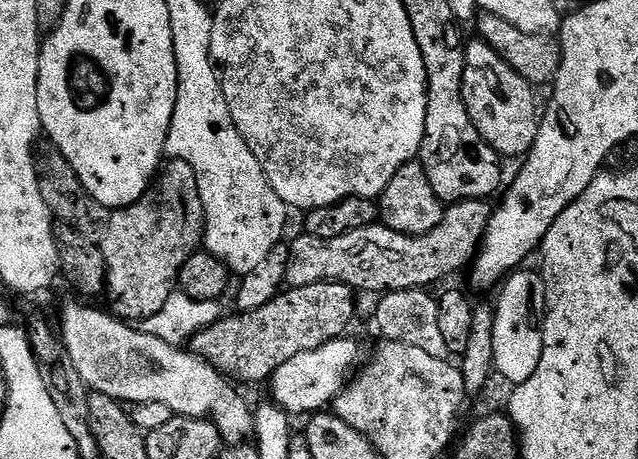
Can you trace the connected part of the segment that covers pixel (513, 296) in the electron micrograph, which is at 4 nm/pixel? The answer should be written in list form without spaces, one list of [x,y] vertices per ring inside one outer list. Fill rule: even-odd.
[[[518,269],[501,284],[494,308],[493,370],[510,382],[526,383],[542,356],[542,321],[546,313],[546,290],[537,270]],[[502,291],[502,292],[501,292]]]

